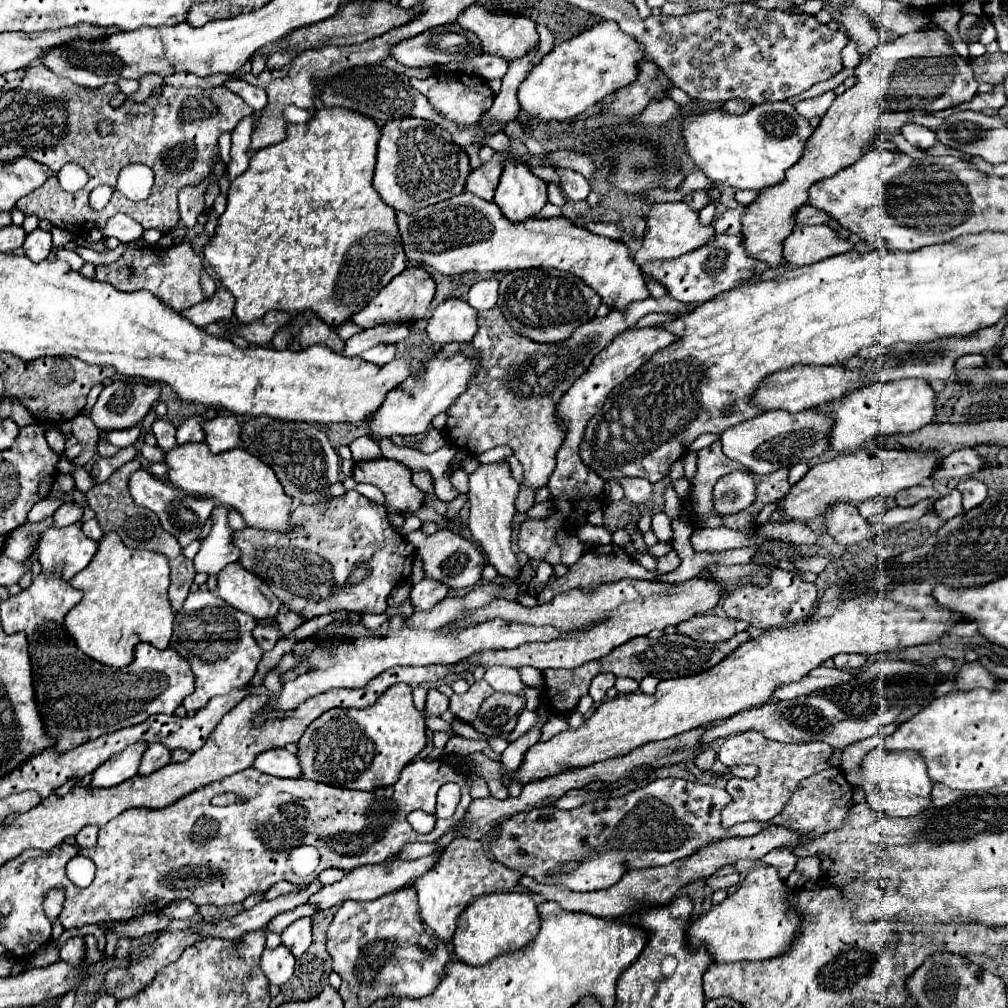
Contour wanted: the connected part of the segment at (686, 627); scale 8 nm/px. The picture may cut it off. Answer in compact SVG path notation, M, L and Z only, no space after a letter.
M705 614L705 616L693 616L693 618L677 624L677 632L693 638L693 640L701 640L701 642L725 642L729 638L733 638L735 634L743 632L749 624L743 620L731 620L725 616L713 616L713 614Z

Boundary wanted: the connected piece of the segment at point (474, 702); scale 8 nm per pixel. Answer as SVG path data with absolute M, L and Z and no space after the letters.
M479 680L475 682L465 694L457 696L453 694L451 696L451 706L449 710L463 722L471 722L477 718L477 712L479 712L479 706L483 702L485 696L491 696L493 694L493 688L485 682L485 680Z

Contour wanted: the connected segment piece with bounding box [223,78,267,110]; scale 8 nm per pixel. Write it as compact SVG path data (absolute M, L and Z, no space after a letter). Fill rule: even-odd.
M229 78L225 84L223 84L227 90L233 90L237 96L241 96L253 110L261 110L265 108L267 104L267 94L263 88L257 88L245 80L239 80L239 78Z

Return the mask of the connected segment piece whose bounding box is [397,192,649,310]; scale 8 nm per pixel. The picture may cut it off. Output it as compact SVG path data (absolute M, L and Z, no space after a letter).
M461 192L441 204L421 208L415 214L397 212L397 224L407 258L445 276L461 272L511 272L545 266L571 272L589 282L589 286L593 286L601 300L613 310L625 310L631 302L649 296L643 272L633 262L629 248L623 242L591 234L563 216L531 218L515 224L501 214L495 202Z

